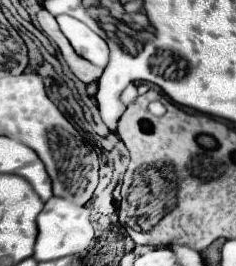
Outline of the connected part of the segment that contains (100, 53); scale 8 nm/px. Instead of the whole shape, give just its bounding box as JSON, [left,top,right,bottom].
[57,16,109,68]

